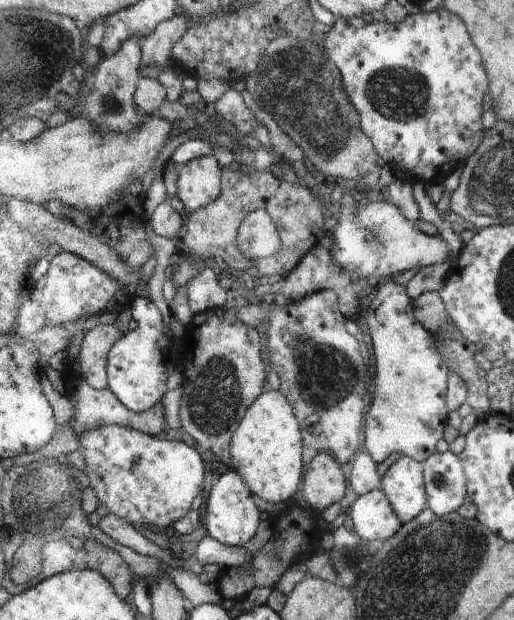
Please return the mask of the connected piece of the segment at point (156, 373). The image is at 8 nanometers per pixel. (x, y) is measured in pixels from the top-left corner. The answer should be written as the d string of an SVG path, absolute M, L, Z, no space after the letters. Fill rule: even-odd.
M141 295L134 298L132 318L137 321L138 327L129 330L121 338L121 343L113 347L113 355L108 355L108 388L125 407L134 412L144 412L151 410L157 402L164 399L163 391L165 391L165 379L167 379L165 367L168 365L161 359L159 351L162 349L159 349L159 343L163 344L164 349L167 343L165 332L169 329L163 324L161 313L155 304Z

